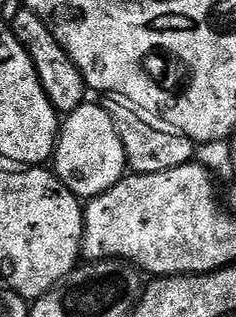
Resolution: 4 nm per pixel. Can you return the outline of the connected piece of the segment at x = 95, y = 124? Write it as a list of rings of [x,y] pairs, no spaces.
[[[85,101],[78,109],[67,112],[56,137],[55,163],[54,174],[81,201],[95,199],[124,178],[128,158],[122,149],[118,129],[114,129],[114,121],[110,121],[110,113],[106,113],[106,109],[102,109],[99,102]]]

